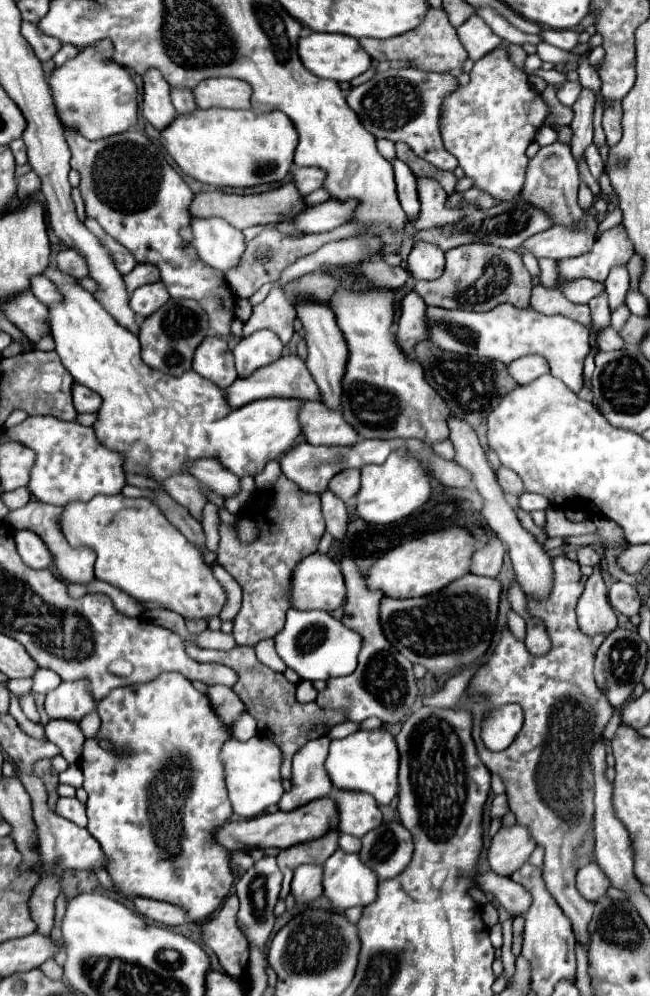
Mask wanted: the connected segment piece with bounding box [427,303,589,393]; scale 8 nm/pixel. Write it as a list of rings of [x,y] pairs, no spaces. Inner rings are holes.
[[[499,305],[487,313],[475,311],[447,311],[439,307],[429,307],[427,325],[431,325],[431,341],[445,351],[479,355],[489,361],[511,363],[523,355],[537,353],[547,357],[551,365],[551,375],[561,379],[573,393],[583,387],[583,361],[589,355],[589,329],[565,315],[543,315],[533,307],[519,309],[513,305]]]

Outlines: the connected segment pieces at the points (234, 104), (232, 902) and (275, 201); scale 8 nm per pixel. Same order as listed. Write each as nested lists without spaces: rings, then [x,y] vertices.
[[[205,79],[195,89],[195,103],[199,109],[209,107],[229,107],[229,109],[249,109],[251,85],[239,79]]]
[[[229,895],[223,903],[223,909],[219,909],[215,917],[199,925],[205,945],[217,955],[221,967],[231,977],[245,975],[249,961],[249,943],[235,925],[237,909],[239,909],[237,897]]]
[[[287,183],[283,187],[277,187],[273,191],[259,193],[259,195],[227,195],[227,193],[221,193],[221,191],[197,193],[193,197],[191,205],[189,205],[189,213],[191,213],[191,217],[197,217],[197,219],[205,219],[205,217],[225,219],[229,225],[243,231],[243,229],[253,227],[253,225],[267,225],[267,223],[277,223],[277,221],[291,219],[303,207],[305,207],[303,197],[297,193],[293,183]]]

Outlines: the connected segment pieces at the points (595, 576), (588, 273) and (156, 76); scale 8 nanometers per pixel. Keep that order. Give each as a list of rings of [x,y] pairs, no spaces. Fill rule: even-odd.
[[[595,565],[585,589],[577,601],[577,623],[583,633],[611,633],[617,627],[617,617],[607,599],[607,587],[601,577],[601,567]]]
[[[619,223],[605,233],[601,233],[593,245],[593,249],[585,255],[573,259],[557,261],[557,289],[561,289],[567,281],[575,281],[587,277],[591,281],[605,281],[611,267],[625,265],[633,255],[631,239],[627,237],[625,227]]]
[[[159,71],[147,73],[147,77],[143,77],[143,83],[145,83],[145,87],[143,87],[141,113],[161,133],[177,117],[177,111],[171,105],[171,97],[169,97],[169,85],[161,77]]]

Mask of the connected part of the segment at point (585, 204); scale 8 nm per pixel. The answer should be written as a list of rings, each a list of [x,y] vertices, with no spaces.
[[[581,181],[581,185],[579,185],[579,197],[577,197],[577,201],[579,201],[579,207],[585,209],[585,211],[589,211],[589,207],[591,207],[593,201],[595,201],[595,195],[593,195],[591,189],[587,187],[587,183],[583,183],[583,181]]]

